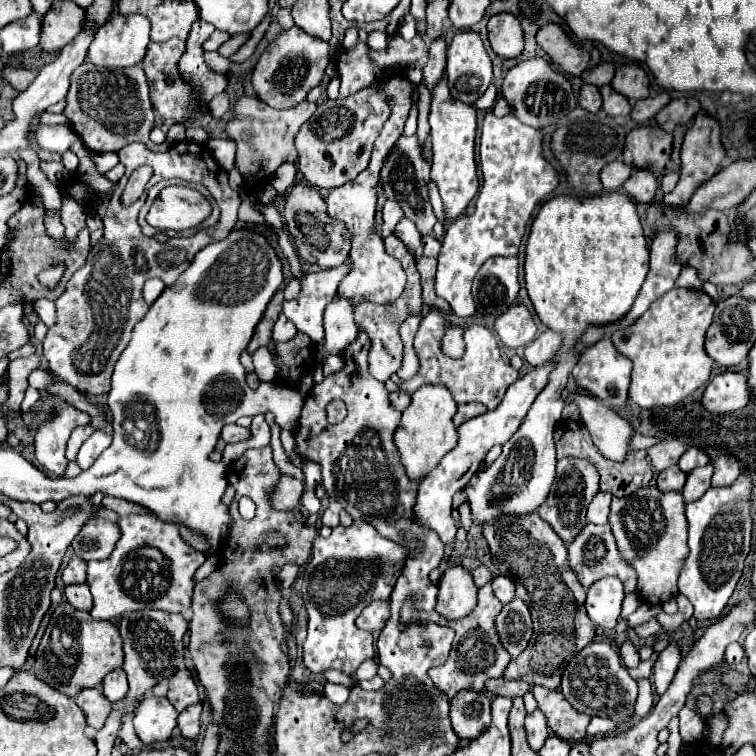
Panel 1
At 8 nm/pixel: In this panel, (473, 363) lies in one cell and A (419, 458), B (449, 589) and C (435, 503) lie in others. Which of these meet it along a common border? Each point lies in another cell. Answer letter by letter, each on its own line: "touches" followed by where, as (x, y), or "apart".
A: touches (442, 385)
B: apart
C: touches (504, 395)

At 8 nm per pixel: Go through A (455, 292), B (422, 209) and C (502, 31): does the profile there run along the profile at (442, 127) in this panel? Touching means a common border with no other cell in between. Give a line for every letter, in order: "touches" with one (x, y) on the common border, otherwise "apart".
A: touches (456, 218)
B: touches (429, 167)
C: apart

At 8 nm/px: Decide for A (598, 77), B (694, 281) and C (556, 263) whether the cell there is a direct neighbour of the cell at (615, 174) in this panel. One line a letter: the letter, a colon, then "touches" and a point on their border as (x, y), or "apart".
A: apart
B: apart
C: touches (613, 191)

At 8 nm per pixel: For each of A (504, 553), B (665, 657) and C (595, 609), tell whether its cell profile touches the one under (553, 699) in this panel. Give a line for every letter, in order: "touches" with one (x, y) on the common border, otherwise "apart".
A: touches (545, 686)
B: apart
C: apart

